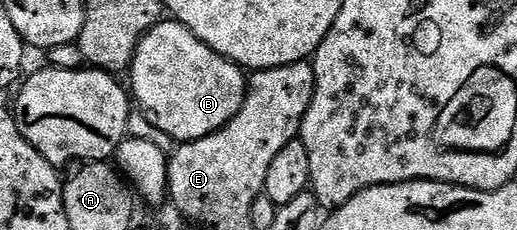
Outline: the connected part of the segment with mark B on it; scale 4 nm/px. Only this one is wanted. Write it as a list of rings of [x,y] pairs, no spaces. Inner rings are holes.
[[[173,19],[159,21],[143,35],[134,52],[128,76],[128,85],[137,108],[151,124],[166,132],[174,143],[199,141],[217,129],[223,129],[240,111],[248,84],[247,74],[239,66],[220,56],[215,49],[208,48],[189,27]]]

